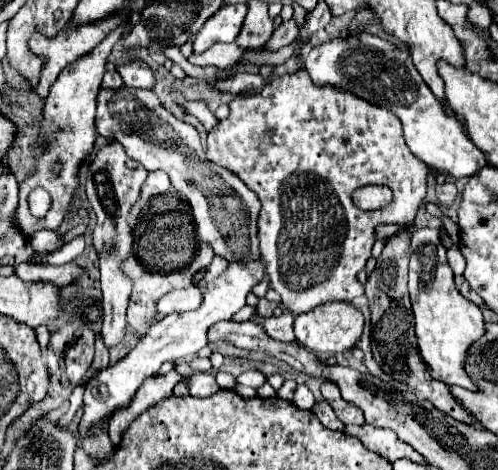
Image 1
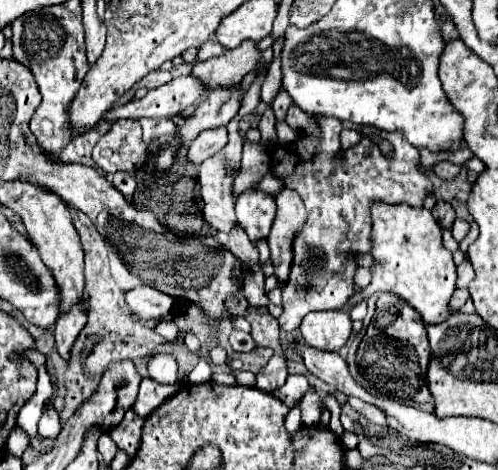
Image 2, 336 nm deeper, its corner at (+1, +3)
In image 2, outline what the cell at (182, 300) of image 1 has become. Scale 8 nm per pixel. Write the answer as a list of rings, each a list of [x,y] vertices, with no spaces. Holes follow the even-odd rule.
[[[140,285],[126,293],[126,303],[130,311],[140,319],[158,319],[172,309],[174,299],[148,285]]]

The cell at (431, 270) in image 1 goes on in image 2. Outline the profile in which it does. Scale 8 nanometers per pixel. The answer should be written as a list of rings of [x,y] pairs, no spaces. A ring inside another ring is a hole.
[[[376,203],[372,205],[372,283],[360,293],[360,299],[366,299],[370,293],[382,293],[382,291],[392,291],[400,299],[404,299],[408,305],[412,305],[424,319],[426,327],[438,325],[440,321],[446,321],[452,317],[452,307],[450,299],[452,293],[456,291],[456,265],[452,261],[452,253],[442,245],[442,229],[434,221],[432,213],[422,209],[414,209],[410,205],[386,205],[386,203]]]

